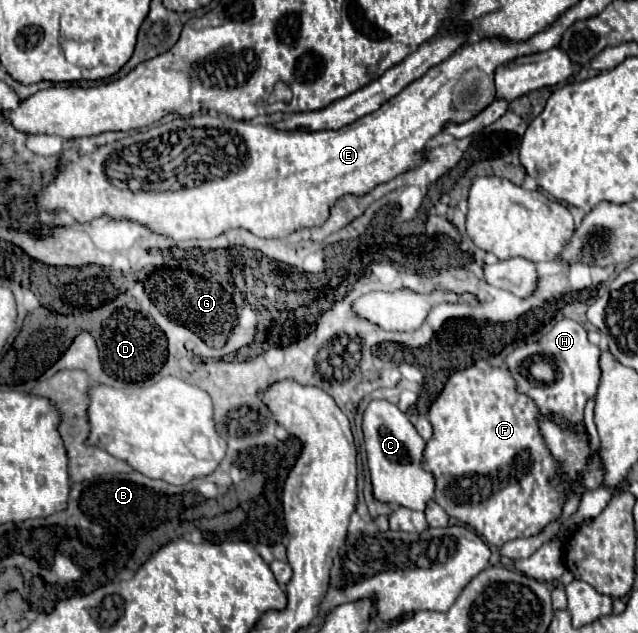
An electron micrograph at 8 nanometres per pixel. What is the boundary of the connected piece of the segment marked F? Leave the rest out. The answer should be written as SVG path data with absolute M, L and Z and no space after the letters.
M472 365L452 373L446 387L432 403L428 415L434 433L430 441L426 441L422 467L434 475L434 501L450 517L474 529L486 543L496 547L502 547L512 539L538 535L550 521L560 517L562 505L566 503L568 483L560 483L558 487L548 485L548 479L556 477L560 467L542 441L534 401L516 391L516 383L508 369L482 369Z

